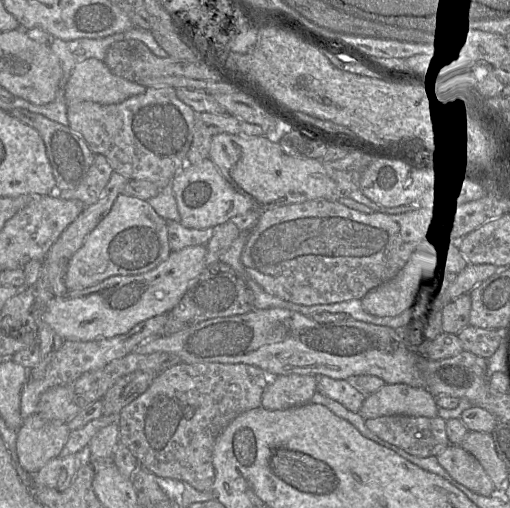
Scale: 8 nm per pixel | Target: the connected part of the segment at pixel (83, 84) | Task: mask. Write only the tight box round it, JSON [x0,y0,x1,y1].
[65,58,146,106]

